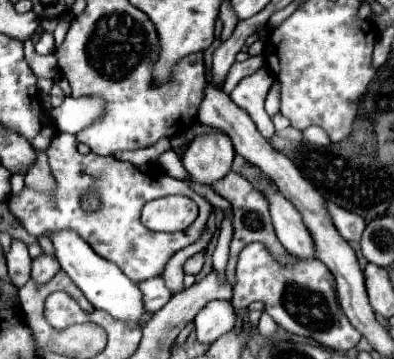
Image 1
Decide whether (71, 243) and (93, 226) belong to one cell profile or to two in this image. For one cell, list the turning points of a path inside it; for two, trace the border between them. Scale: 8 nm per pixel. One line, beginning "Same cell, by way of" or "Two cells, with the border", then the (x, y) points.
Two cells, with the border (47, 235), (56, 230), (75, 230), (88, 242), (96, 254), (113, 262), (132, 282), (137, 283)

